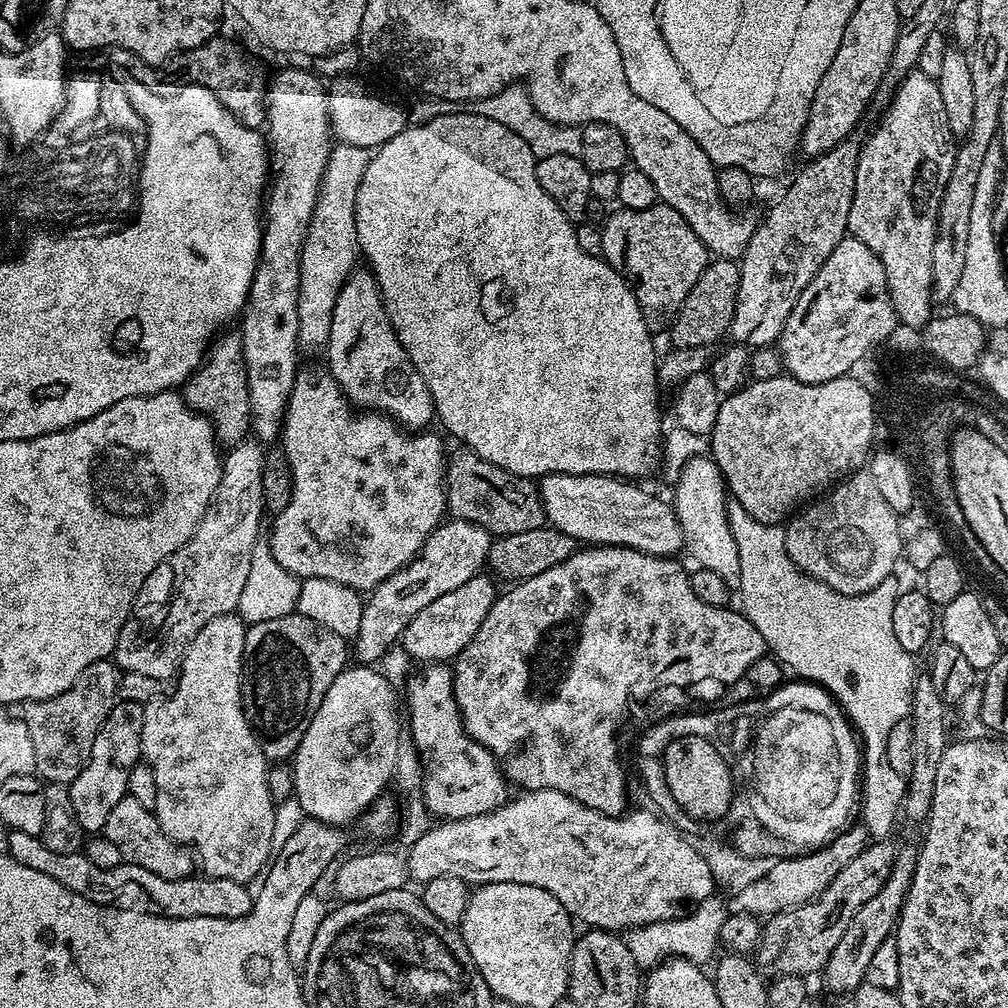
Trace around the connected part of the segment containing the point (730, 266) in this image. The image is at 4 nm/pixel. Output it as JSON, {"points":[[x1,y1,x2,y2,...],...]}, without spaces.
{"points":[[716,258,709,262,698,274,698,282,694,282,694,290,686,294,686,302,678,310,675,320,670,325,672,332,672,348,708,348,715,340,729,335,732,320,736,316,738,302,738,282,740,266,732,258]]}

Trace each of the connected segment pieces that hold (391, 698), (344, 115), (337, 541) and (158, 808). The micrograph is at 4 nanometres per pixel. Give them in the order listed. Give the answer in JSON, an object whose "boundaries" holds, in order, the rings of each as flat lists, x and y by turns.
{"boundaries":[[[349,666,330,682,322,706,318,706,306,734,302,734,296,755,290,761,294,774,294,799,302,806,305,817,324,824,345,826,351,820,359,821,369,806,385,795,387,788,384,787,393,783,402,731,402,716,396,713,396,694,397,689,386,676,372,666]],[[336,78,331,81,328,117,332,123,332,134,341,144,375,150,381,144,390,142,390,138,394,138,394,134,398,134,408,124,408,113,394,101,383,100,378,93,371,92,366,85,352,79,356,78]],[[297,371,296,381,288,399,288,409,284,411,284,426,280,430,278,440,279,443,284,443,282,451,292,471,292,493,286,510,275,513,276,525,272,528,272,537,267,537,266,543,271,548,273,558,278,564,291,575,299,577,301,581,310,578,326,578,355,589,360,594,367,593,377,588,386,578,390,578,390,574,394,574,400,568,405,568,420,553,430,533,445,519,448,498,446,495,446,452,444,456,443,442,432,433,432,430,420,430,413,434,401,427,391,416,375,410,364,410,357,414,335,378,327,371]],[[230,612,210,618,210,622,198,630,198,638,190,642,184,661,180,663,172,696,165,695,144,705,140,743,143,763,154,770,154,782,158,782,154,815,162,830,199,857,199,867,200,864,204,867,201,868,203,875,230,878,239,884,248,884,265,871,273,855,276,813,270,790,266,790,269,761,264,759,257,733,249,724,244,703,240,701,240,675,244,669,247,633,244,620]]]}

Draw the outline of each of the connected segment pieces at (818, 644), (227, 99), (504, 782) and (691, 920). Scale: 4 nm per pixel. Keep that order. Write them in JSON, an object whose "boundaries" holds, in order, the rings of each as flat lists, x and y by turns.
{"boundaries":[[[729,499,728,501,728,521,730,522,730,530,734,534,734,542,738,546,738,552,741,554,741,588,738,591,738,600,741,600,742,611,747,616,748,621,754,626,754,630,758,630,758,634,762,634,764,639,764,647,771,655,775,656,789,673,797,672,800,678,820,678,816,676,828,676,828,681,823,681,822,687,828,692,833,700,844,709,845,716,848,717,853,729,858,733,859,739,862,741,862,766,868,769,868,818,862,825,868,830,869,837,873,841,879,842,889,839,893,834,892,828,897,827,898,820,887,812,895,805,896,797,902,796,900,792,905,792,907,788,907,779,897,774,890,766,890,762,886,762,886,738,890,738,890,730,894,730,894,726,898,726,898,722,902,722,911,713,912,710,912,688,916,684,918,669,914,661,913,653,902,650,898,638,894,638,894,622,892,621,892,611,894,610,894,602,898,602,902,585,896,581,895,575,887,576,882,582,878,582,878,586,874,586,874,590,870,590,866,594,858,594,857,596,847,596,838,590,834,590,830,586,826,586,821,580,815,580,813,576,809,576,803,568,788,557,788,551,784,545,784,528,775,524,763,524,754,518,750,518,750,514,746,514,746,510,742,510,742,506,737,500]],[[220,39,207,40,202,46,179,53,170,66,161,67,159,70,125,48,109,48,106,56,113,64,113,69,121,68,116,70,124,76,132,76,138,82,142,82,142,86,157,92,167,94,186,84,206,86,226,106,226,110,230,110,230,114,238,118,238,122,242,122,248,128,259,129,266,120,266,76,264,80,263,70,250,57,244,56,243,50,234,41]],[[432,662,425,672,412,674,408,677,408,716,406,712,406,728,411,733,413,746,422,757,423,789,425,806,433,817,445,820,461,820,478,814,492,812,500,808,509,799,509,781,504,775,503,767,496,756,486,750,464,728,464,720,460,716,460,707,454,698,452,685,452,669,447,663]],[[716,894,707,896,701,904,695,905,691,914,678,916,675,920,643,924,641,928,631,929,626,939,628,948,634,954,636,965,642,970,651,970,657,964,663,964,665,960,673,958,689,960,701,966,707,965,707,960,711,961,717,955,716,948,718,949,720,944,722,922,730,915,725,901,723,899,720,901,718,896]]]}

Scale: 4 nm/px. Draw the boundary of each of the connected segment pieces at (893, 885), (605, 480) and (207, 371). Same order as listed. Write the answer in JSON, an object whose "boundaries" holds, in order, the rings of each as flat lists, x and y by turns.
{"boundaries":[[[897,847,896,857,890,866,890,874,886,882,882,882,882,890,878,890,878,894,874,894,874,898,870,898,866,906,857,910,850,926,846,926,846,934,842,934,838,946,834,946,822,973,824,984,830,991,840,992,836,994,852,994,855,993,858,985,865,983,866,970,870,970,870,961,874,959,878,946,882,946,882,942,890,939,896,922,900,919,900,911,906,902,906,894,914,882,917,855,915,847]],[[555,472,553,476,543,477,538,484,540,496,544,499,544,519,551,527,562,530,562,534,570,534,570,538,584,546,623,544,625,548,634,548,651,556,675,557,676,551,684,548,684,535,675,507,636,484,639,483,615,476,579,476]],[[239,331,227,332,217,335,209,343,204,363,189,380,184,381,182,395,192,409,212,423,212,429,216,432,216,443,229,450,249,439,252,415,244,342]]]}

